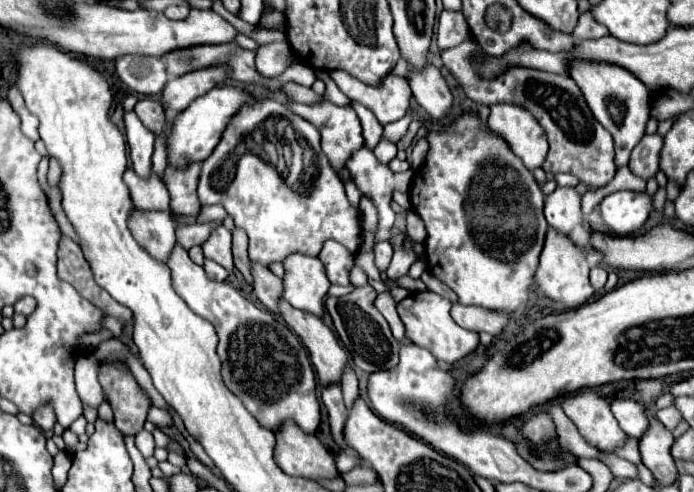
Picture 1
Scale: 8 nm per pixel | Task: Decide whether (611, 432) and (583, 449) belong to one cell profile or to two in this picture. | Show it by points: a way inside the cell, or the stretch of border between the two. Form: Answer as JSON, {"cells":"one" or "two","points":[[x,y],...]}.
{"cells":"two","points":[[559,404],[562,407],[563,413],[576,425],[578,432],[586,439],[586,442],[600,451]]}

